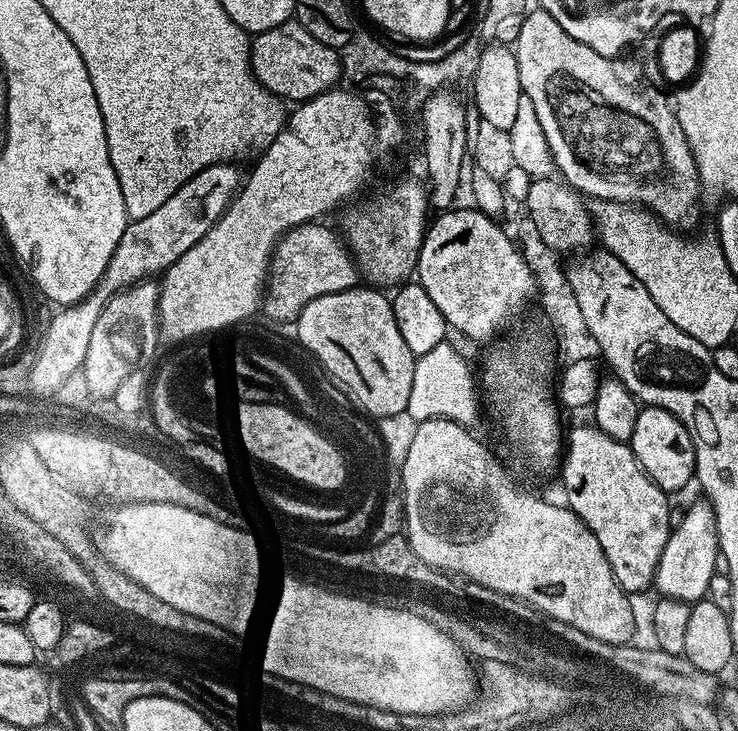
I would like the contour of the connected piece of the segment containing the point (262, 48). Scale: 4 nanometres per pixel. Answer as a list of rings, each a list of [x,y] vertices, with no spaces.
[[[293,18],[265,32],[257,32],[250,40],[252,73],[266,90],[288,102],[312,100],[341,83],[342,56],[333,45],[318,42],[310,30]]]

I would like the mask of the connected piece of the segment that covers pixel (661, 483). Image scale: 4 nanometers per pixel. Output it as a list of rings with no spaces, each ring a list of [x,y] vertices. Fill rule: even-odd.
[[[641,407],[638,422],[634,422],[634,434],[630,443],[632,453],[644,467],[644,472],[665,494],[673,494],[672,492],[686,487],[688,483],[693,483],[696,474],[694,442],[686,426],[665,408]]]

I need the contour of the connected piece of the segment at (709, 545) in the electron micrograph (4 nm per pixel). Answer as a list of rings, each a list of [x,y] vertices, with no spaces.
[[[700,498],[697,504],[688,504],[685,507],[685,518],[668,533],[668,541],[656,567],[655,591],[660,591],[661,597],[669,596],[690,605],[705,599],[710,586],[710,578],[717,576],[715,558],[719,552],[718,526],[714,510],[707,499]]]

